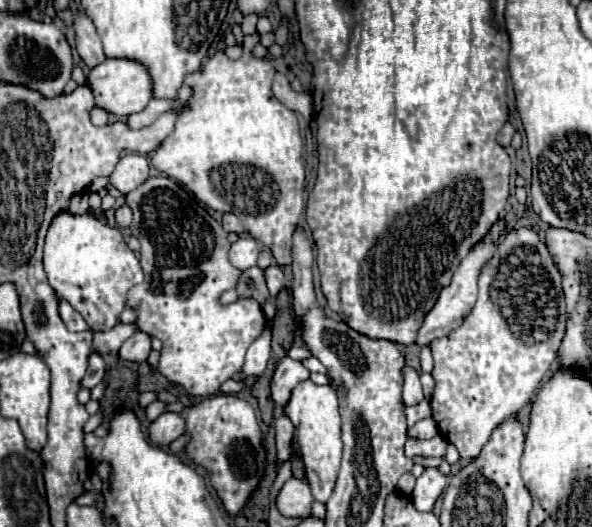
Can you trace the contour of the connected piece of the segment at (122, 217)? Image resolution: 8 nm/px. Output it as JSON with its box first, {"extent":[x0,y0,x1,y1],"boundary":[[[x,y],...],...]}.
{"extent":[115,206,131,228],"boundary":[[[121,206],[115,210],[115,222],[117,222],[117,228],[129,228],[131,226],[131,208],[129,206]]]}

